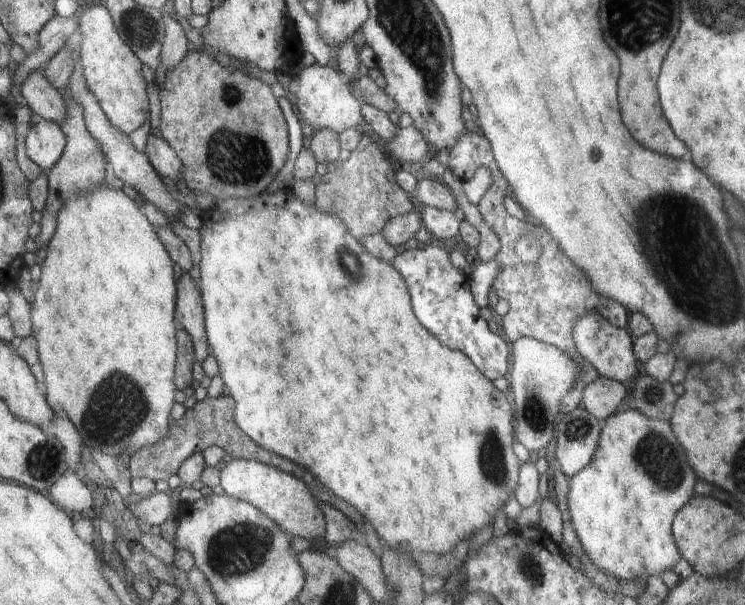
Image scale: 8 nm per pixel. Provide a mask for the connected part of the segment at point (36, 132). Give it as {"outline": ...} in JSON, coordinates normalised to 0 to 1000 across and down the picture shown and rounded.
{"outline":[[[58,197],[42,210],[36,226],[40,263],[62,281],[70,281],[82,269],[93,243],[87,213],[75,200]]]}

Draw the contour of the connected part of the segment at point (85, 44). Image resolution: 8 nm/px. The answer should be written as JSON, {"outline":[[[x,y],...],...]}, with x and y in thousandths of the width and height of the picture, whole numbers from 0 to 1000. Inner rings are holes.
{"outline":[[[109,8],[105,21],[109,73],[105,78],[107,107],[118,147],[129,159],[132,174],[145,202],[164,221],[173,223],[199,198],[200,159],[191,106],[185,93],[164,68],[156,53],[153,33],[140,8]]]}

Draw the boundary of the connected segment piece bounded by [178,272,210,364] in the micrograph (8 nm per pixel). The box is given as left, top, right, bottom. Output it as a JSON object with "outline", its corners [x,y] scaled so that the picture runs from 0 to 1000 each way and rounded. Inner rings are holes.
{"outline":[[[243,450],[239,463],[239,536],[259,562],[260,582],[270,602],[282,588],[279,545],[274,542],[274,506],[271,489],[260,469],[260,461]]]}

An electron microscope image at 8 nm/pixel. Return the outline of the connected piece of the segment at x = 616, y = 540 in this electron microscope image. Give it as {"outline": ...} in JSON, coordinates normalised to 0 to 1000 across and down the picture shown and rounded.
{"outline":[[[856,678],[827,681],[813,691],[807,712],[808,734],[797,767],[768,788],[762,813],[762,838],[773,884],[787,917],[811,949],[831,959],[854,959],[885,952],[913,929],[913,912],[902,889],[902,860],[907,846],[926,826],[932,810],[932,780],[921,760],[897,698],[866,688]]]}

